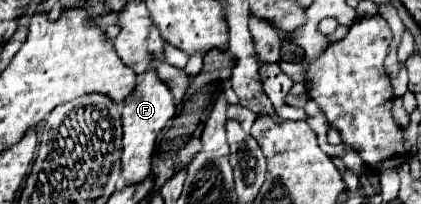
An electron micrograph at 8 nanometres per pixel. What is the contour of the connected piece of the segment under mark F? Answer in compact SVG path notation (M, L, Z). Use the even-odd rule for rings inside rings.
M152 58L150 68L142 74L142 80L136 84L132 94L124 100L122 108L122 126L124 126L124 146L122 146L122 174L126 184L136 184L144 180L152 170L152 152L156 136L166 126L166 122L176 114L174 96L164 80L156 74L156 58Z

